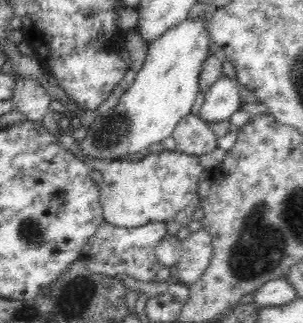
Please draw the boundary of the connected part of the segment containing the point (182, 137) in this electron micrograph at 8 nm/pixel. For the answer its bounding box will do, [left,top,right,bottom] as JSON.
[172,114,217,155]

